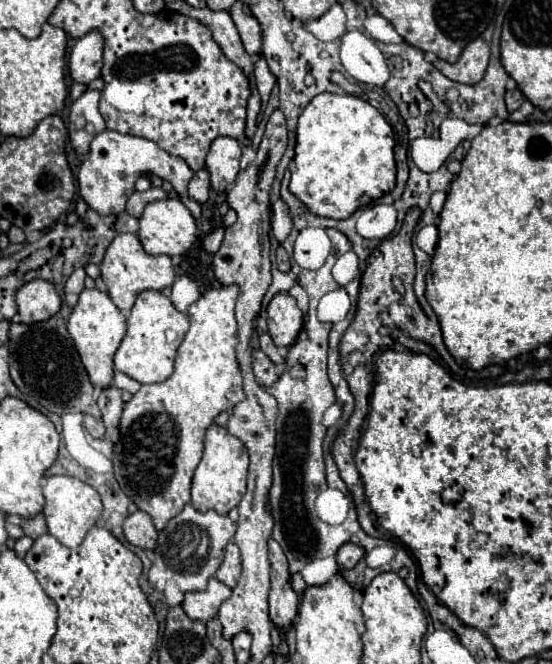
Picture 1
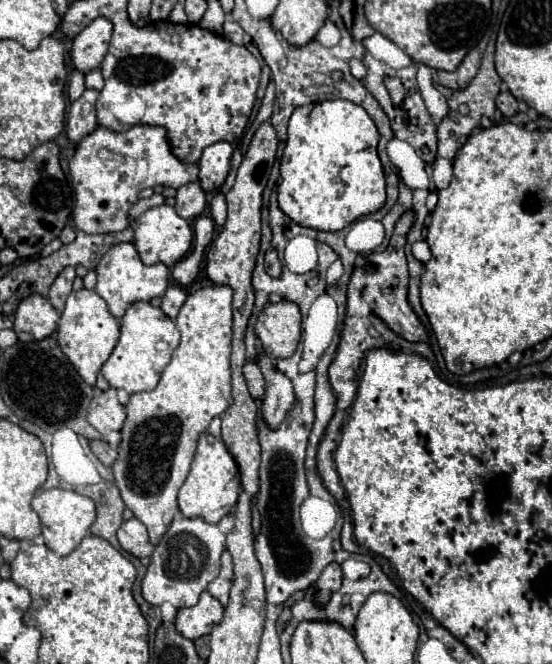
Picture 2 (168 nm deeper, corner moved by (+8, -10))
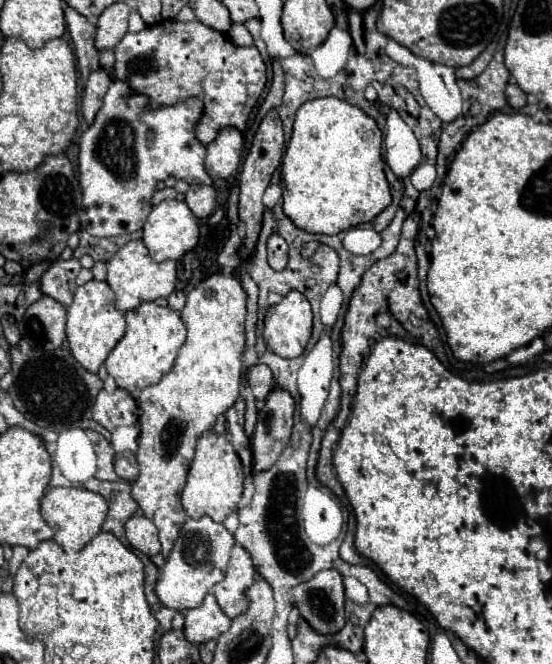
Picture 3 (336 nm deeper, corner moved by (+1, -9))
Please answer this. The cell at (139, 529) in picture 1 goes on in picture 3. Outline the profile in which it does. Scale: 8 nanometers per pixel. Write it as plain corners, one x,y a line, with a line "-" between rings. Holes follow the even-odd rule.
133,515
125,523
125,533
129,545
133,549
137,549
149,557
153,557
161,551
161,545
157,539
157,527
147,517

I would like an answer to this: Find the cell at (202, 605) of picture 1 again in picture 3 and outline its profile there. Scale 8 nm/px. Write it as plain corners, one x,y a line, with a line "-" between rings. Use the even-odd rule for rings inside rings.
209,593
199,607
189,609
185,613
183,633
191,643
201,645
205,641
217,639
221,633
229,629
229,625
231,625
231,619
221,611
215,595

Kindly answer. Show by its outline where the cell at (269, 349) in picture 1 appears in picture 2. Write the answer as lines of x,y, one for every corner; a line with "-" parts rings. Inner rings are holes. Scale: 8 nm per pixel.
258,352
258,366
262,368
262,374
266,378
266,394
262,398
262,416
270,424
270,428
278,428
278,424
284,420
288,410
294,404
294,390
292,382
282,376
268,354

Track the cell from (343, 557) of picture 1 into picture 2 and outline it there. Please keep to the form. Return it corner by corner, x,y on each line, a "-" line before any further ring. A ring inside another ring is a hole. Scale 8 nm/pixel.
328,564
324,568
324,572
320,574
320,578
316,580
316,588
318,588
318,604
326,602
326,594
338,590
342,584
342,568
340,564

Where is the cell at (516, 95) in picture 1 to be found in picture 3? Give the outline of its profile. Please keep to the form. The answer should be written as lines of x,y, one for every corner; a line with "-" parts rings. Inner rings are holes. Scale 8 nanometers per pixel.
507,85
505,89
505,97
507,97
507,103
515,109
521,109
525,103
527,103
527,95
517,87
517,85

